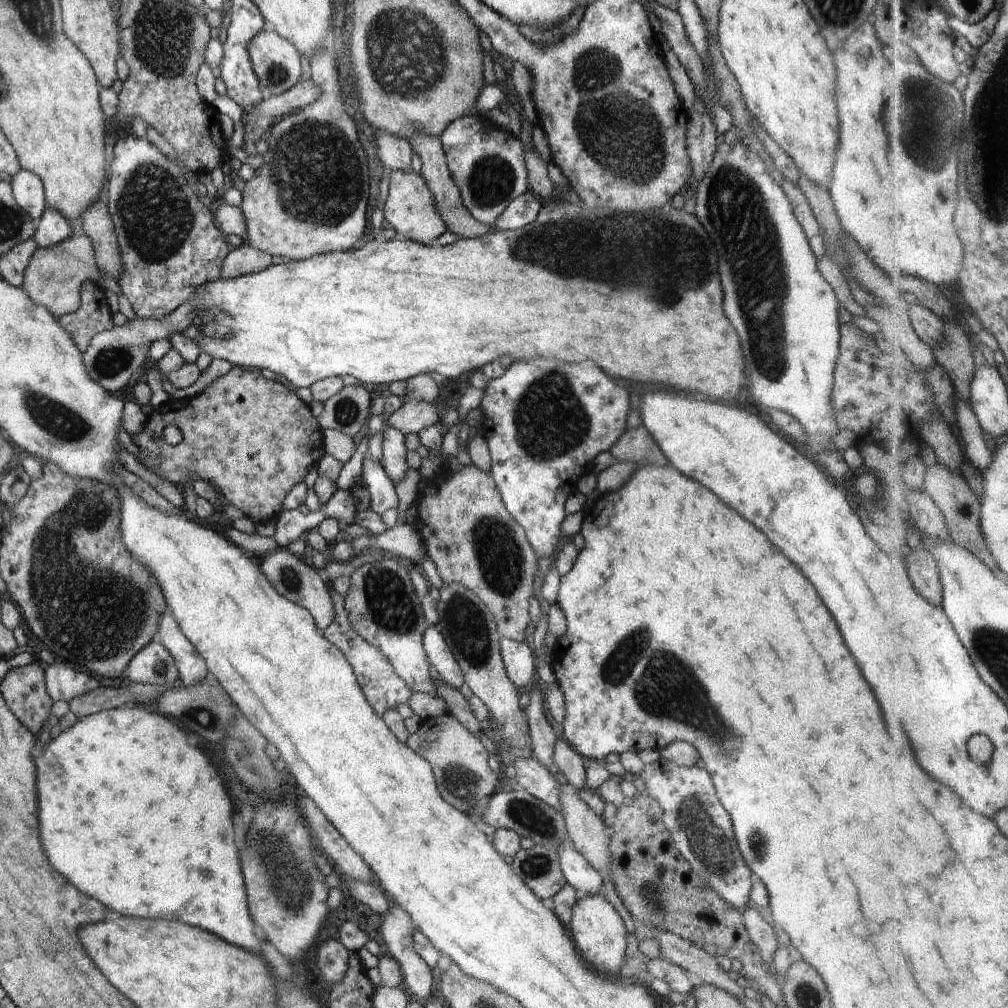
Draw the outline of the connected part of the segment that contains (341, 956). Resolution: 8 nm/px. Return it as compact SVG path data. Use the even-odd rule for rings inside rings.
M328 939L318 948L318 970L324 976L324 983L329 986L344 976L348 966L348 950L339 941Z

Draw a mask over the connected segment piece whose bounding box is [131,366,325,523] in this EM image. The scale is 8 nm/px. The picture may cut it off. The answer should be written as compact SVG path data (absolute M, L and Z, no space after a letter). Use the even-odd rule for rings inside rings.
M233 366L228 374L213 380L200 394L186 400L170 398L148 414L138 434L131 435L139 448L138 462L150 472L177 487L185 482L206 480L214 484L225 500L243 510L252 522L278 519L282 500L296 484L304 482L308 471L324 456L323 428L289 385L266 379L258 370ZM176 426L182 432L182 441L175 446L164 439L164 428Z

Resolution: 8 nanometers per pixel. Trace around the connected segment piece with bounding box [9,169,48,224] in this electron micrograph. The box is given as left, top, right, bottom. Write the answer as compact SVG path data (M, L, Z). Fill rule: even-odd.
M20 169L9 184L17 205L33 220L38 222L43 212L48 208L45 190L40 177Z

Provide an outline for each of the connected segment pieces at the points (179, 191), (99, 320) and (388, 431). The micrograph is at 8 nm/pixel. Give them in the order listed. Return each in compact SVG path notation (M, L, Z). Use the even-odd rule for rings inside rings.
M130 135L121 138L113 147L113 160L110 164L110 174L107 174L107 198L106 206L109 210L111 219L114 223L114 228L117 234L117 243L121 250L121 259L124 263L123 275L118 280L118 284L122 292L128 298L132 310L140 318L154 319L156 321L165 319L171 312L174 312L178 306L186 303L196 292L200 285L211 283L219 278L222 266L222 261L231 251L231 246L227 242L226 236L221 232L216 220L214 219L213 210L209 210L199 199L195 190L188 184L182 171L170 159L163 155L155 146L152 146L147 138L139 139Z
M85 280L80 287L80 296L80 308L58 319L59 325L84 354L96 334L112 330L115 325L112 321L112 312L105 301L105 292L98 284Z
M389 425L384 427L382 458L378 462L394 484L402 482L406 472L408 472L409 467L406 464L406 452L405 436L394 427Z

